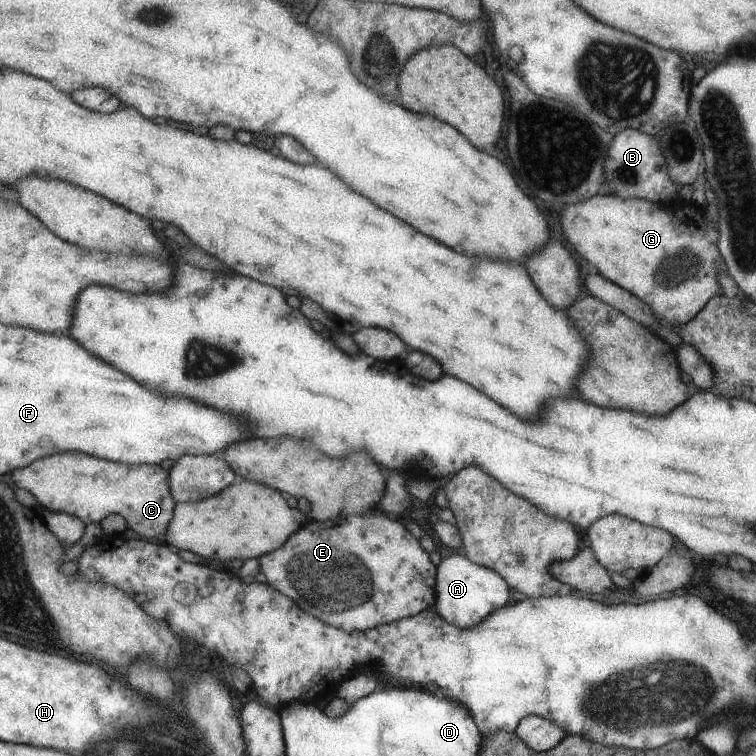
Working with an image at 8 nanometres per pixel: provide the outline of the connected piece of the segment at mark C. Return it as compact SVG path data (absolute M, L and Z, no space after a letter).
M63 452L39 458L23 470L15 470L13 481L17 488L32 492L41 508L69 516L75 514L83 524L95 524L107 514L119 514L125 518L127 528L141 538L157 538L166 534L174 520L176 503L170 494L169 474L159 465L125 466L79 452Z

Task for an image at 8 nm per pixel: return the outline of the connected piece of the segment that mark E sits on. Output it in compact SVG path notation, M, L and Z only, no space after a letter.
M370 511L367 514L356 514L347 516L329 517L324 521L307 520L303 523L278 549L272 550L262 557L257 557L259 561L259 570L265 576L267 584L275 590L279 590L281 594L287 594L287 598L295 598L295 602L299 602L299 610L307 610L307 614L321 620L329 626L339 628L339 630L347 630L350 632L363 632L363 630L371 630L379 624L387 624L393 620L401 620L407 616L415 616L417 612L423 610L433 610L435 597L437 596L437 587L435 586L435 566L431 564L429 556L423 552L423 548L419 546L417 538L413 536L411 540L411 532L399 521L390 520L384 513Z

